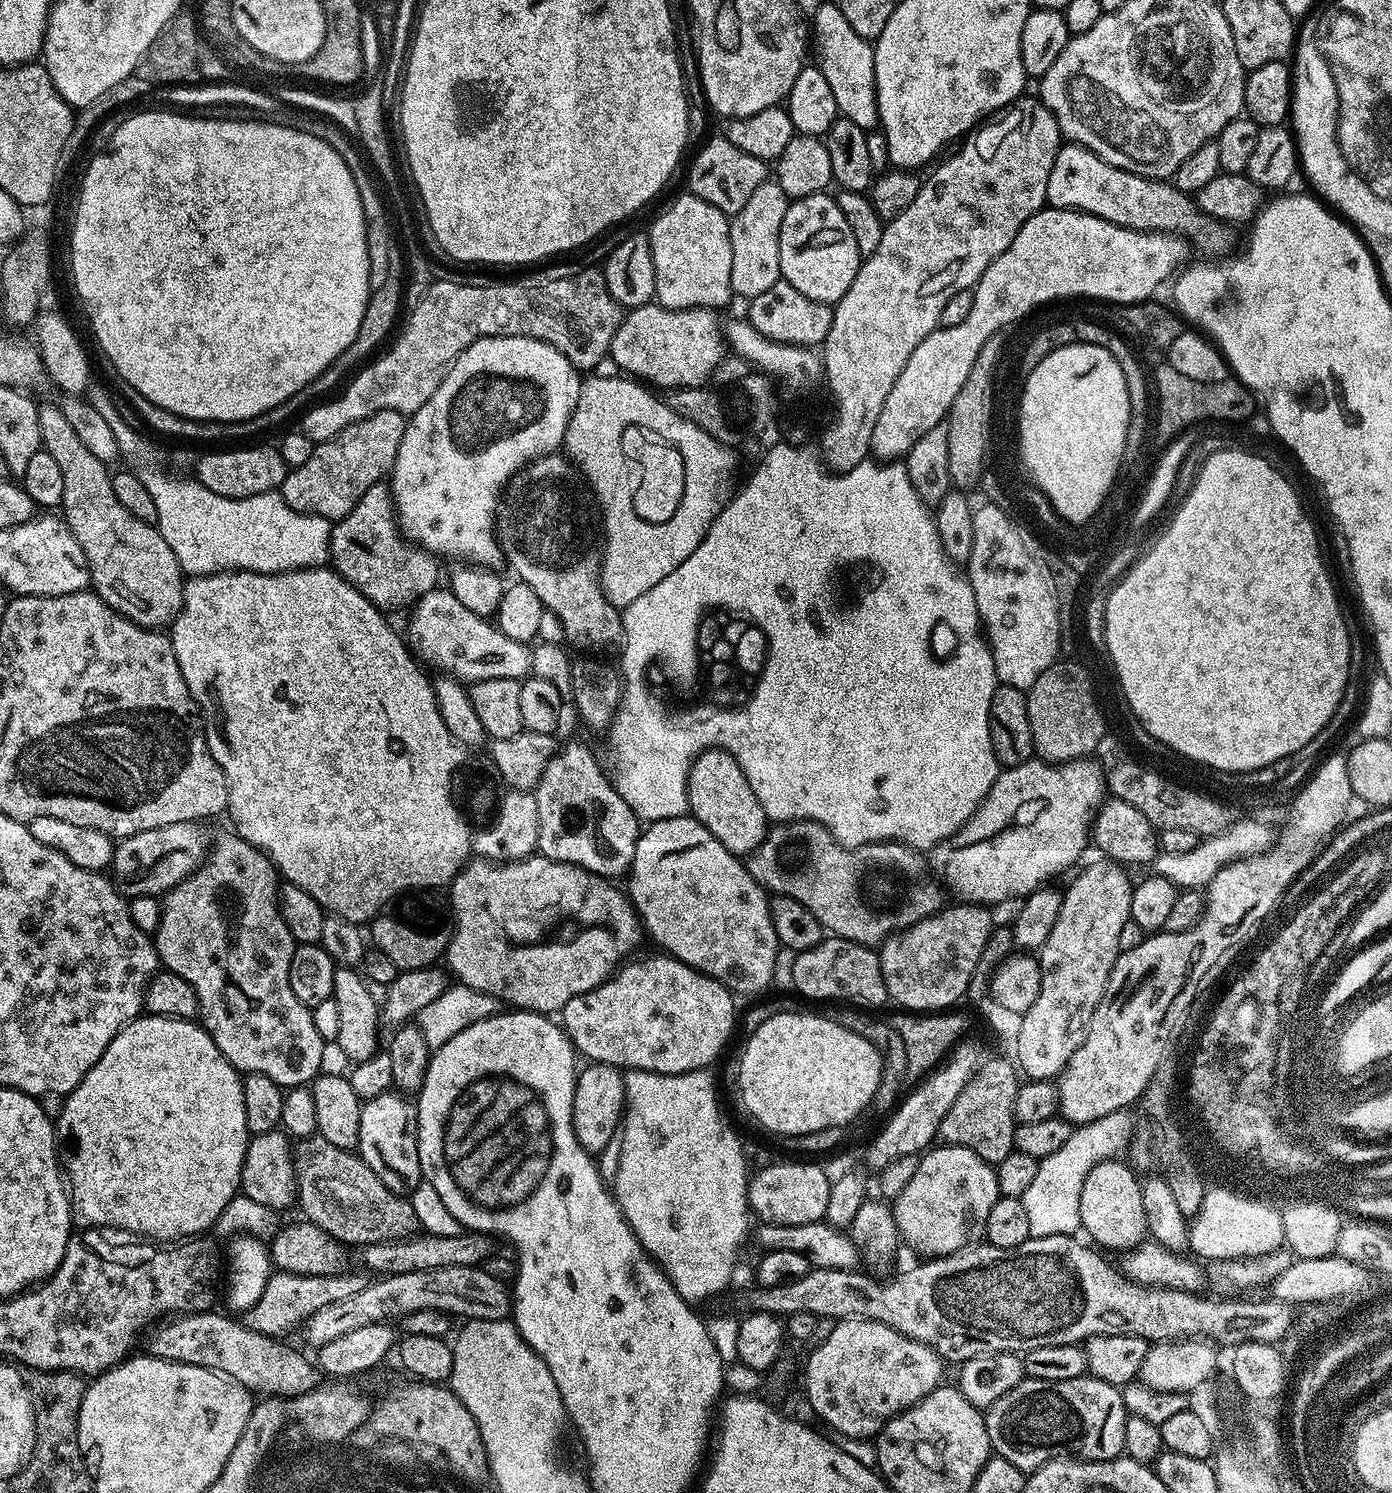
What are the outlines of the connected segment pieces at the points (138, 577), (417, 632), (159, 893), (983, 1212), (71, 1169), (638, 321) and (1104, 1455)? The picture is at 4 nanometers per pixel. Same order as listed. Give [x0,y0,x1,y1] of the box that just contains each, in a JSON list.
[[38,403,186,630],[406,587,532,685],[110,820,210,898],[891,1144,1001,1258],[54,1014,250,1242],[610,302,726,390],[984,1374,1128,1474]]

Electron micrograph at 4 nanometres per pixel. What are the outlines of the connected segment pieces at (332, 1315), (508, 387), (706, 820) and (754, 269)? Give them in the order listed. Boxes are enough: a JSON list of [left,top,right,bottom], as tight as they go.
[[302,1266,512,1350],[390,336,582,569],[688,748,770,858],[730,178,789,298]]

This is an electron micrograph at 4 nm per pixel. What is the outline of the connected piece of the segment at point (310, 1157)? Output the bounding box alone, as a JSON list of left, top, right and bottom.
[292,1134,420,1245]

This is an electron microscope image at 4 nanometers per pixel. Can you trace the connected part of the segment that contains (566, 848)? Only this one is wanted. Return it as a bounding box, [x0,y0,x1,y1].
[534,744,642,878]

